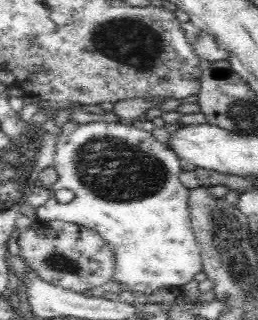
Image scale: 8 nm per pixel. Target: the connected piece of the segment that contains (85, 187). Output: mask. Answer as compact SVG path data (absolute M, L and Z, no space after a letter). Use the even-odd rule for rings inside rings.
M69 120L64 123L59 130L57 130L58 142L56 143L56 152L54 155L54 167L58 173L58 178L55 184L50 188L50 196L48 201L43 203L40 207L36 207L36 219L40 222L50 222L53 220L59 220L65 223L73 223L78 226L87 227L87 229L96 231L99 236L105 240L105 244L113 248L113 277L111 282L121 283L124 291L131 291L131 293L139 293L139 295L145 295L145 297L151 297L155 291L159 291L159 288L165 289L165 287L176 287L181 289L182 286L191 282L195 275L204 271L202 256L200 253L199 245L196 243L194 237L194 231L190 224L190 213L188 210L188 193L189 189L185 185L181 184L179 175L183 170L182 161L179 156L173 152L170 148L167 148L165 144L158 141L153 137L151 132L142 130L138 123L129 126L124 125L121 122L107 123L101 122L89 122L78 124L75 121ZM59 189L70 189L74 193L74 197L68 203L58 202L55 198L55 192Z

